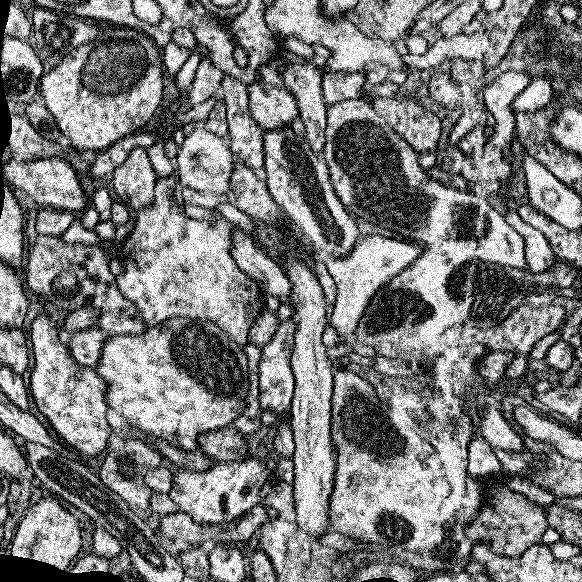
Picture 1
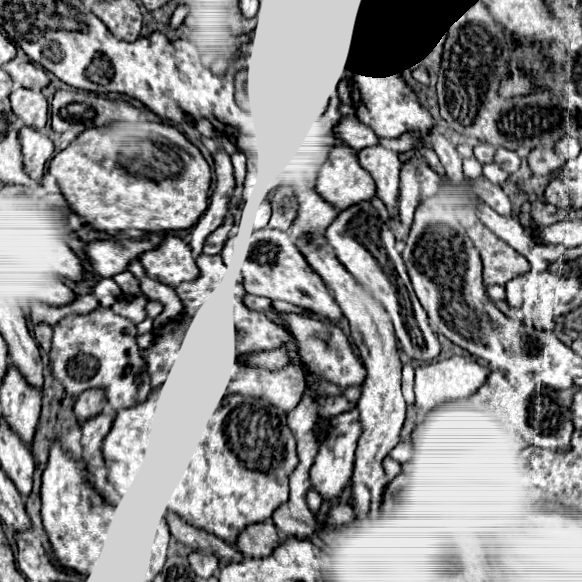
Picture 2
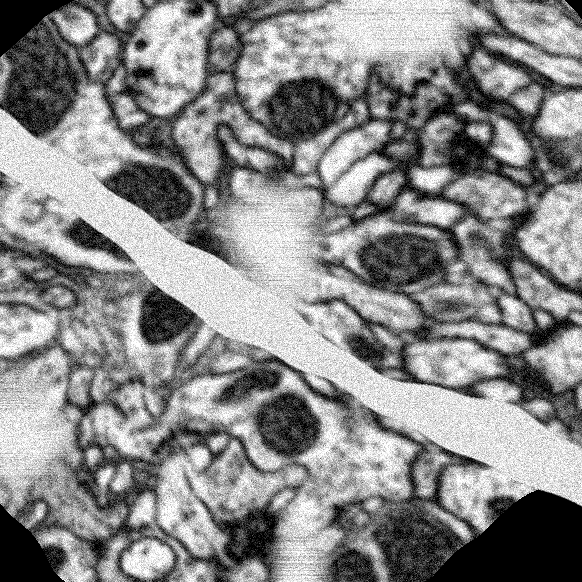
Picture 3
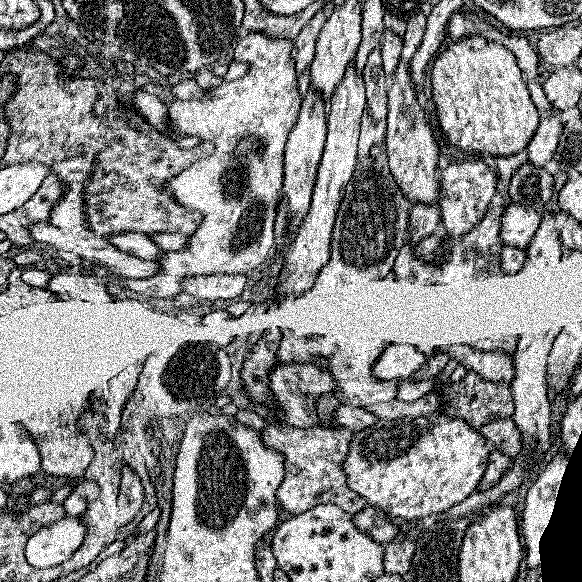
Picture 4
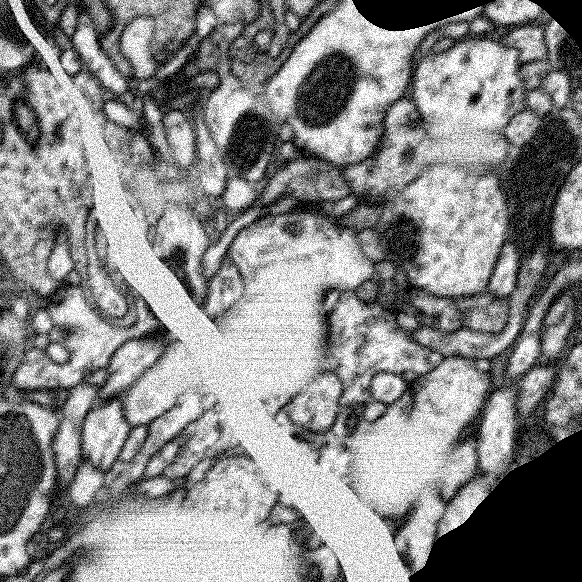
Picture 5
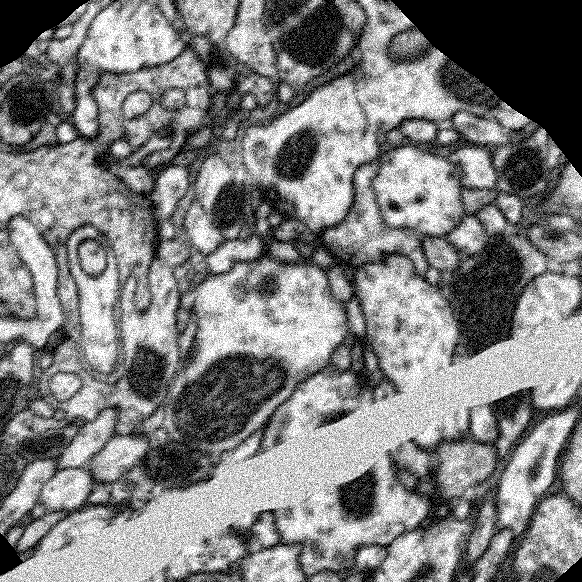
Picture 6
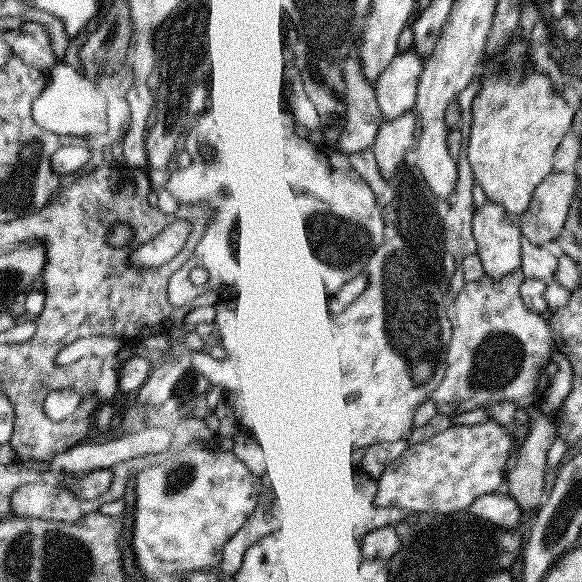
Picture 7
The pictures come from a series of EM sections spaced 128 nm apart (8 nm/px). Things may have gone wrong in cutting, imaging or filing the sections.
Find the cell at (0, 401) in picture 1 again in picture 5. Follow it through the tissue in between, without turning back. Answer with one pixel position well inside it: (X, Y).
(535, 382)

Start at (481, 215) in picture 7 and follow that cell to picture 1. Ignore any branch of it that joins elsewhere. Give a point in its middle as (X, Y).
(133, 181)

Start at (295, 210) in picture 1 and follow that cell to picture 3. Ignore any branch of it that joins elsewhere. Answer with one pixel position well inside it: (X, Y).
(363, 345)

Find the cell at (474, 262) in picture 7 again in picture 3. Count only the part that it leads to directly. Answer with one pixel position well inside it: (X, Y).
(408, 206)

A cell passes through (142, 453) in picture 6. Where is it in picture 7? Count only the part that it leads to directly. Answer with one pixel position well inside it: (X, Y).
(395, 139)

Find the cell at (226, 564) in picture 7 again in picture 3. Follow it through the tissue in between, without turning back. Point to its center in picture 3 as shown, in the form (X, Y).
(194, 130)

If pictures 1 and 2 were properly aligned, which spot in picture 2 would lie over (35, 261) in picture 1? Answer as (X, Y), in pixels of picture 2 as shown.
(45, 337)

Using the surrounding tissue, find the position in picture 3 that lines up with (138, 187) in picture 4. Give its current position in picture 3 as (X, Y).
(228, 495)

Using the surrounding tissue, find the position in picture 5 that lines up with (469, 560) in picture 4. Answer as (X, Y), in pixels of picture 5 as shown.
(566, 187)

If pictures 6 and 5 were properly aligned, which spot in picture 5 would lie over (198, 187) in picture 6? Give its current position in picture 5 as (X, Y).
(211, 131)

